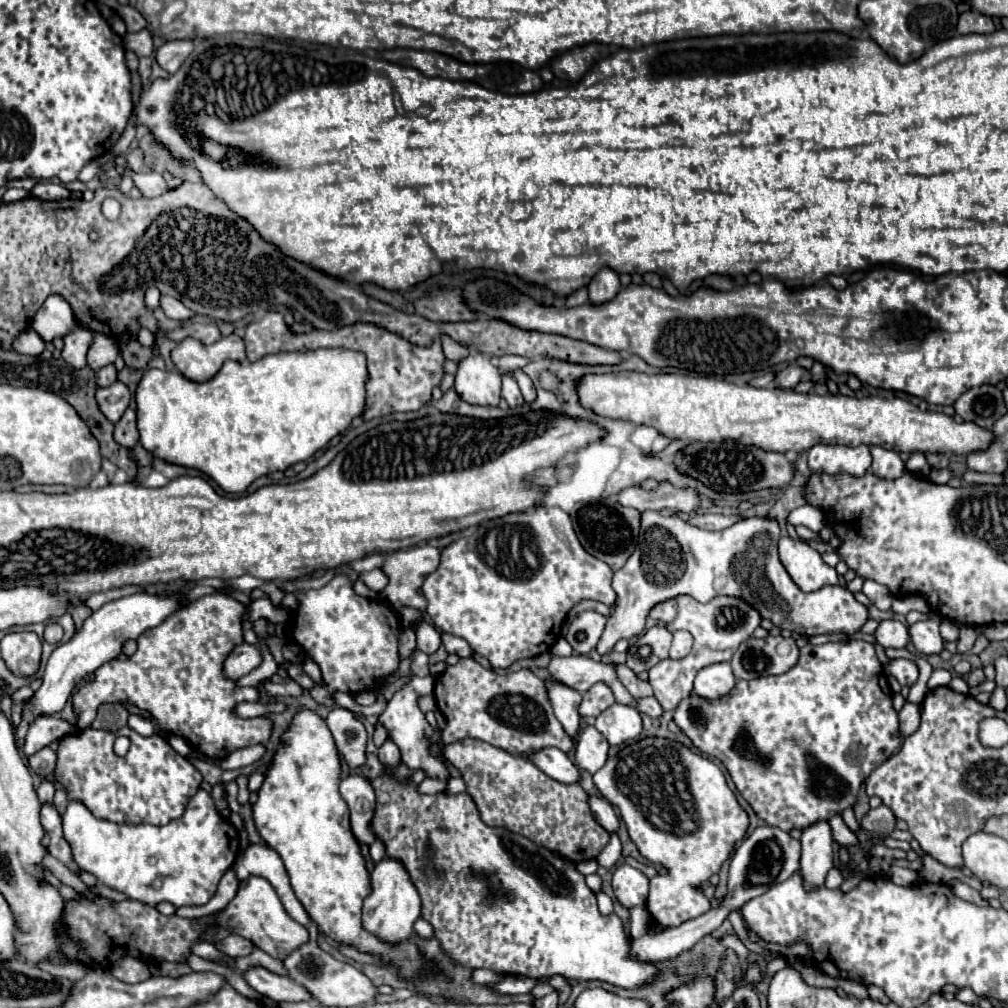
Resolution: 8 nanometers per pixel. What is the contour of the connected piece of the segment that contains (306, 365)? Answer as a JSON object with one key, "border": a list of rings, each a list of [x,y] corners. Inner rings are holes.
{"border":[[[343,349],[277,353],[255,363],[225,361],[221,371],[205,383],[189,381],[179,371],[147,369],[135,391],[139,443],[165,463],[205,473],[227,493],[243,493],[255,479],[309,459],[337,433],[345,431],[363,411],[365,379],[365,355]]]}

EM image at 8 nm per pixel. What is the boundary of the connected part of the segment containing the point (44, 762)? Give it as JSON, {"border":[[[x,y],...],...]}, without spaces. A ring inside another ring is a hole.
{"border":[[[43,747],[41,751],[37,751],[35,755],[29,757],[29,767],[39,775],[39,777],[51,777],[53,769],[55,769],[55,761],[57,761],[57,755],[51,747]]]}

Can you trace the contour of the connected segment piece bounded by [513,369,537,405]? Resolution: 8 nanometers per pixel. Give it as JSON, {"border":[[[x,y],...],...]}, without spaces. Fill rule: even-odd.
{"border":[[[517,369],[513,375],[515,375],[515,381],[519,383],[519,389],[521,389],[523,397],[525,397],[525,403],[527,403],[527,405],[531,405],[531,403],[535,401],[535,397],[537,397],[537,395],[535,395],[535,387],[533,387],[531,379],[529,379],[523,371],[519,371],[519,369]]]}

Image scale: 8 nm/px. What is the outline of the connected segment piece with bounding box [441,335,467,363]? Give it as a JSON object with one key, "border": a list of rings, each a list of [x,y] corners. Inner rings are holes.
{"border":[[[445,335],[441,341],[443,341],[443,353],[445,353],[445,357],[447,357],[447,359],[451,359],[451,361],[459,363],[461,359],[465,359],[465,357],[467,357],[467,349],[465,349],[463,345],[455,343],[453,339],[449,339],[447,335]]]}

